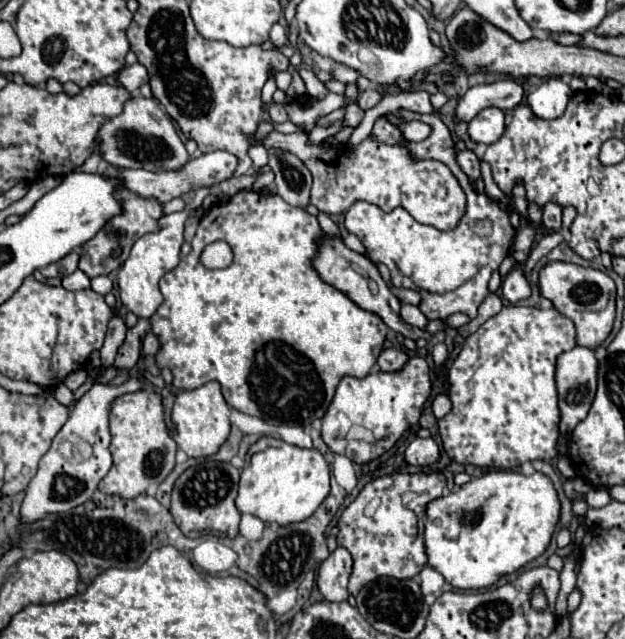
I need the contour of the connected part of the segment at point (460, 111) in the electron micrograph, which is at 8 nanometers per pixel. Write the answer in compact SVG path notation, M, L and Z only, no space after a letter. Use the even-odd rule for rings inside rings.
M500 79L486 85L476 85L460 97L454 109L454 123L470 123L480 109L498 107L502 111L514 109L520 105L524 97L524 89L516 79Z

